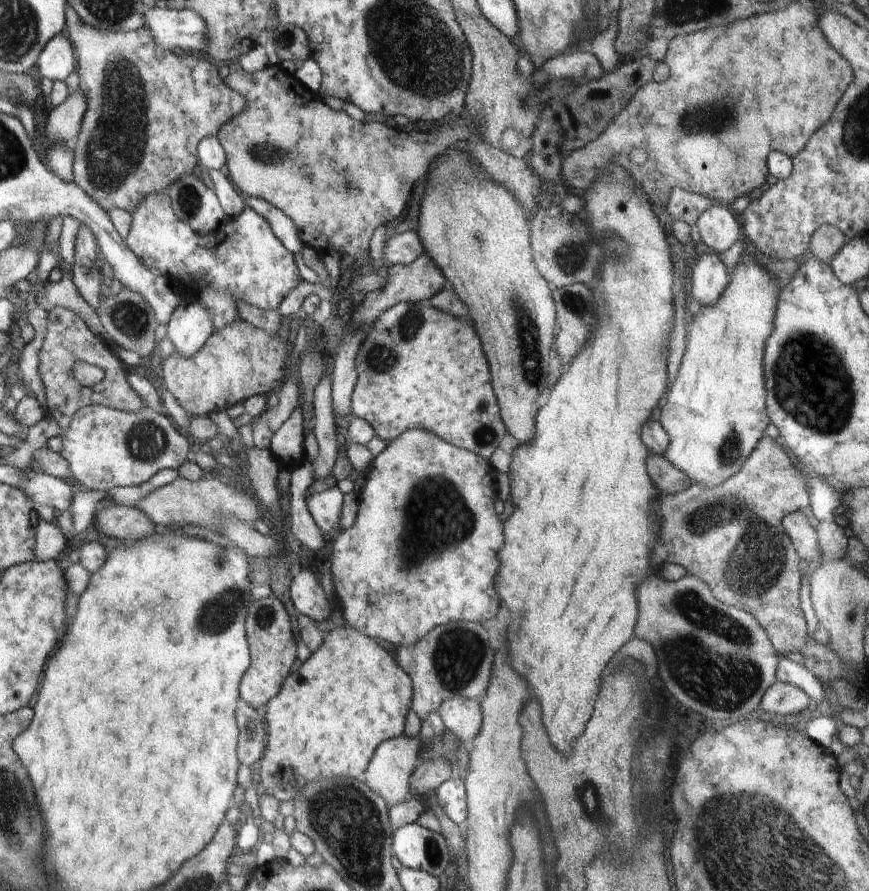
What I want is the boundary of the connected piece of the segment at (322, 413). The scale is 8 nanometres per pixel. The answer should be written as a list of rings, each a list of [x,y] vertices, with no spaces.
[[[332,372],[326,374],[314,389],[313,432],[320,448],[320,454],[311,462],[316,479],[326,478],[332,473],[340,444],[336,438],[336,424],[332,404]]]

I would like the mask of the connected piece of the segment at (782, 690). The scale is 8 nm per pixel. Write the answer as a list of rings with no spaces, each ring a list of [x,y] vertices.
[[[777,680],[764,693],[759,706],[761,710],[782,716],[782,714],[802,712],[810,704],[812,704],[812,701],[798,686]]]

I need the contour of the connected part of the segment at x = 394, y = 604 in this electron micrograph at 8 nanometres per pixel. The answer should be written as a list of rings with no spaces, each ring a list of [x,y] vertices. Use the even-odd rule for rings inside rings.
[[[406,430],[398,438],[386,445],[386,448],[373,458],[373,464],[367,471],[366,484],[363,492],[359,493],[360,508],[356,514],[354,524],[343,531],[335,533],[332,539],[332,582],[336,591],[336,601],[342,605],[342,612],[347,626],[370,636],[378,638],[381,643],[398,646],[410,646],[422,640],[426,633],[435,626],[456,622],[456,620],[472,620],[472,622],[488,622],[494,618],[494,606],[496,612],[500,608],[500,598],[496,592],[496,604],[494,604],[494,584],[492,576],[496,578],[498,572],[498,552],[504,544],[504,534],[502,534],[502,522],[498,520],[498,514],[494,510],[494,500],[497,500],[496,493],[496,470],[490,464],[489,459],[482,458],[474,452],[454,446],[449,442],[444,442],[436,434],[428,430]]]

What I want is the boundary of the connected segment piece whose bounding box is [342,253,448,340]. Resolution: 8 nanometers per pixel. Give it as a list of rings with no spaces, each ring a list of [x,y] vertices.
[[[422,253],[414,262],[407,265],[390,265],[389,275],[386,279],[385,286],[382,286],[380,290],[371,292],[366,295],[366,298],[356,308],[350,317],[350,320],[343,328],[342,340],[352,336],[356,328],[364,328],[368,326],[370,328],[374,321],[382,312],[392,308],[399,302],[423,302],[427,303],[437,292],[440,292],[448,285],[448,280],[441,274],[440,268],[432,262],[432,258],[428,254]]]

